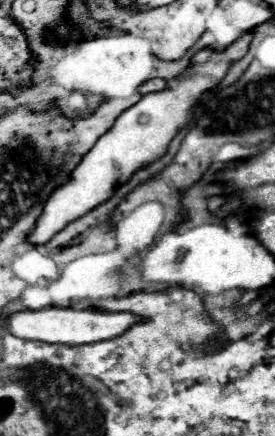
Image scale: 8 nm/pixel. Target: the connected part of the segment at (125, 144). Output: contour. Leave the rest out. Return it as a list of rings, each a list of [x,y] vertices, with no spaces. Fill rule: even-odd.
[[[244,33],[232,45],[228,45],[224,51],[208,51],[208,49],[198,51],[192,57],[192,67],[186,71],[184,77],[172,81],[170,87],[166,87],[164,91],[142,97],[136,105],[126,109],[116,119],[114,127],[104,137],[100,137],[100,141],[94,145],[94,149],[74,169],[70,183],[58,187],[50,195],[50,199],[44,205],[44,211],[28,239],[36,245],[46,243],[52,235],[56,235],[60,229],[64,229],[70,221],[82,217],[96,205],[110,199],[114,187],[128,181],[136,169],[162,157],[168,149],[168,143],[176,135],[176,131],[190,121],[194,103],[202,97],[204,91],[210,91],[216,87],[216,83],[226,75],[228,65],[232,61],[240,59],[248,51],[250,39],[252,39],[252,33]]]

